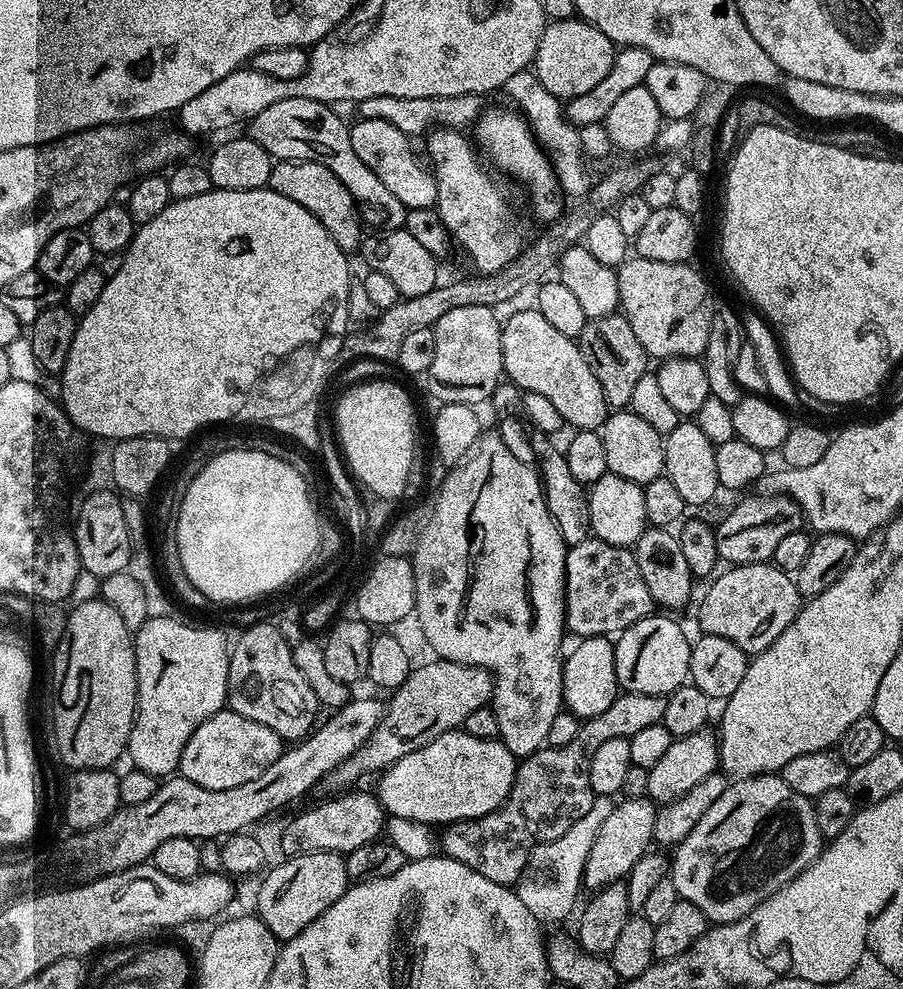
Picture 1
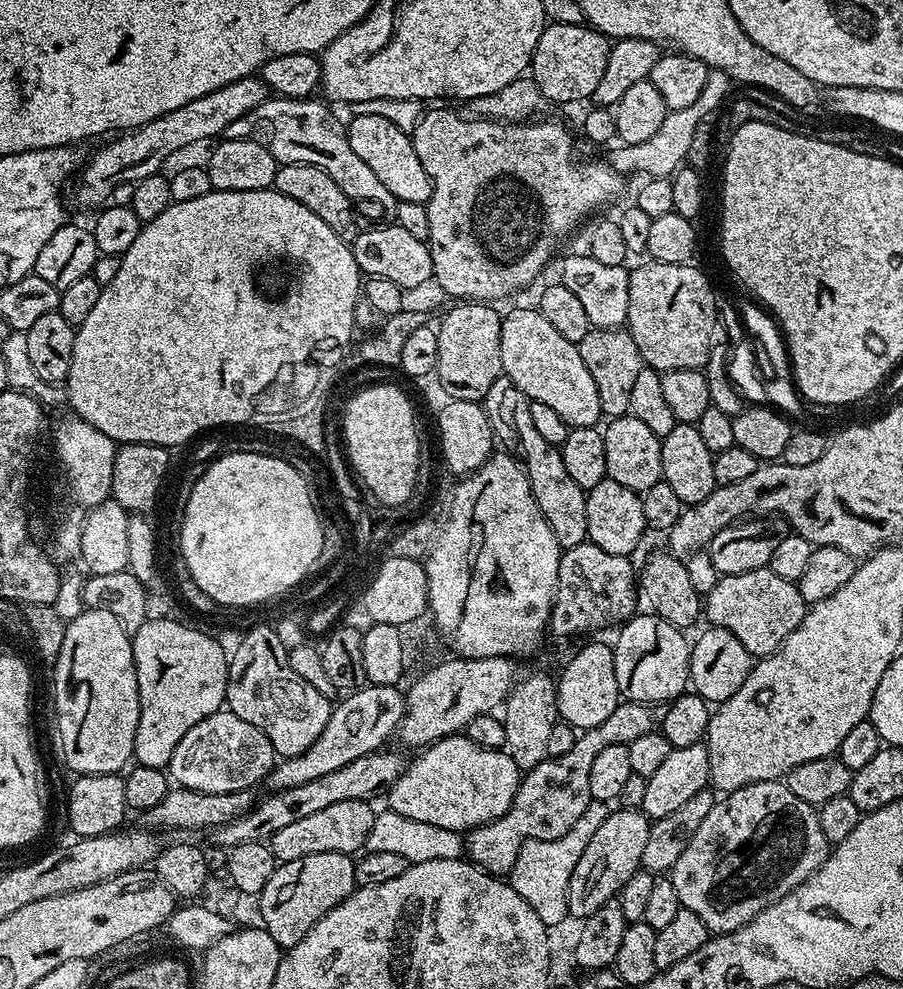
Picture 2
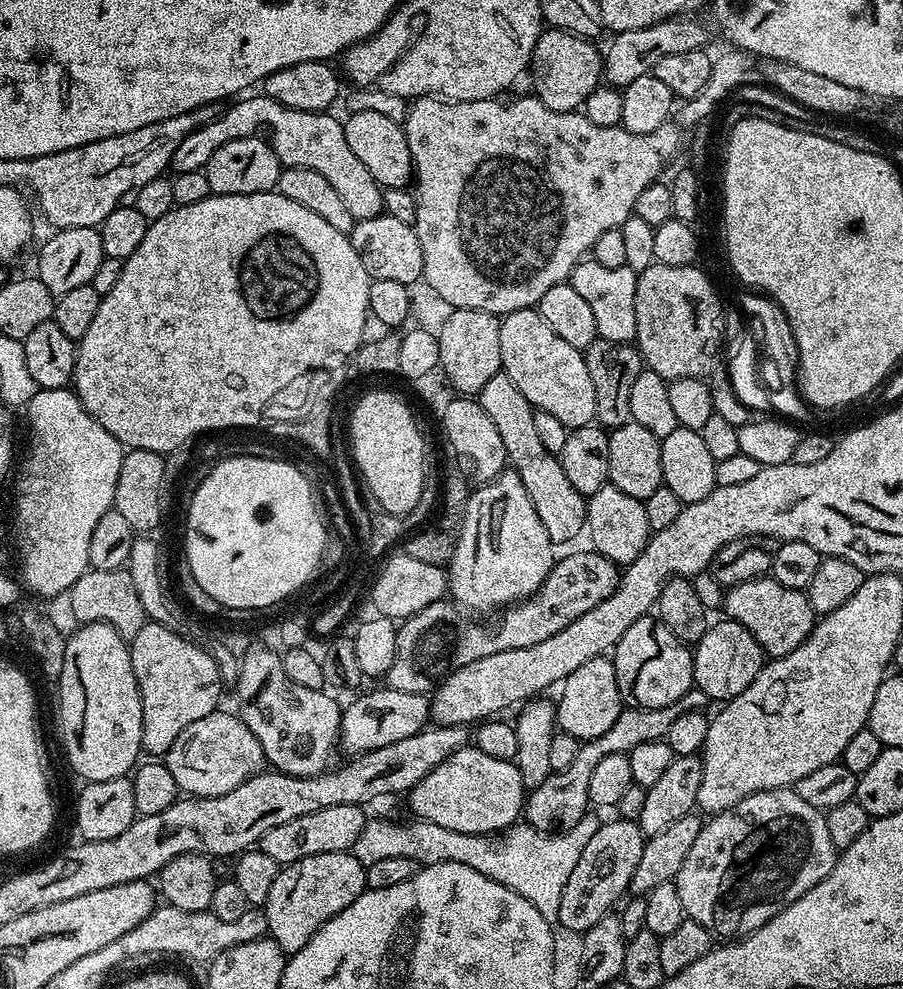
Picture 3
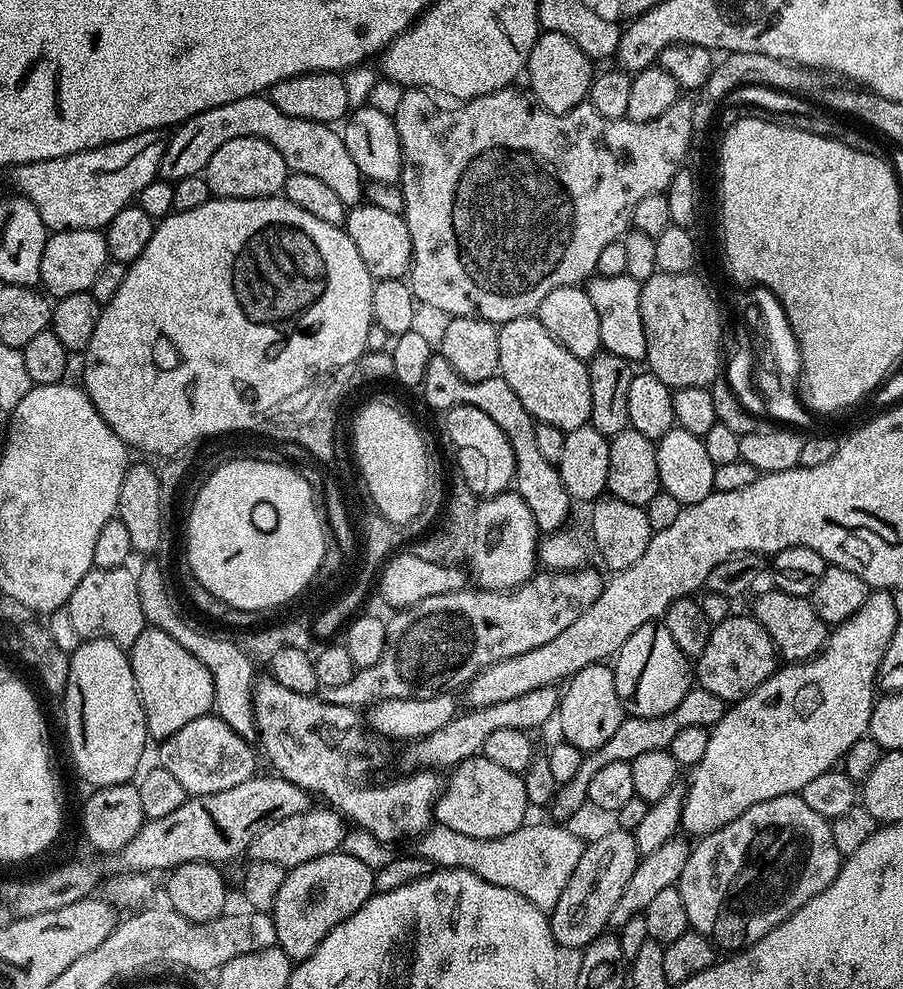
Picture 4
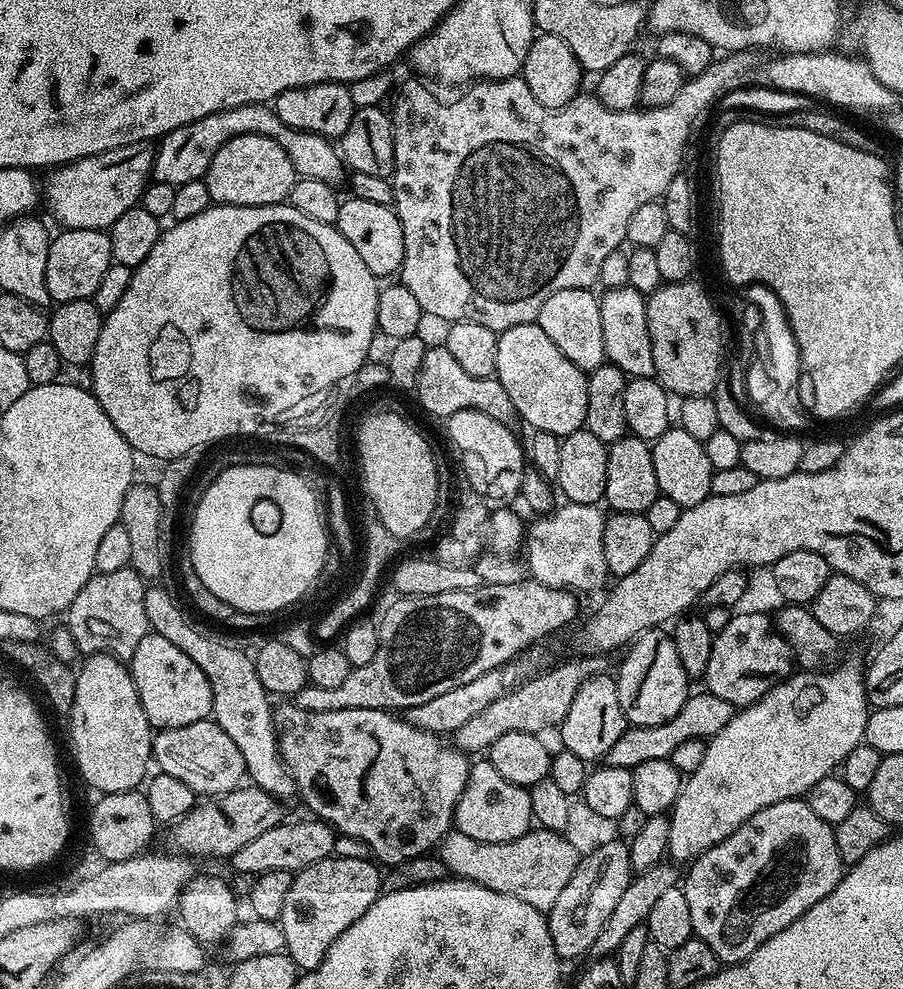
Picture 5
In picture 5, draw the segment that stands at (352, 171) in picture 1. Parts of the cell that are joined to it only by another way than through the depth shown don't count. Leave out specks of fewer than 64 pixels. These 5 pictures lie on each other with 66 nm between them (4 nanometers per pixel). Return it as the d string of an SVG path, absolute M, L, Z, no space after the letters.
M267 103L234 106L234 110L218 110L218 114L206 114L206 118L198 118L198 122L178 126L178 130L161 136L155 145L156 157L152 163L151 179L175 185L203 180L217 150L230 142L230 138L238 138L242 134L258 134L278 142L278 146L286 150L297 177L318 178L318 182L333 186L339 185L340 179L340 183L345 179L346 165L337 145L329 137L288 128Z

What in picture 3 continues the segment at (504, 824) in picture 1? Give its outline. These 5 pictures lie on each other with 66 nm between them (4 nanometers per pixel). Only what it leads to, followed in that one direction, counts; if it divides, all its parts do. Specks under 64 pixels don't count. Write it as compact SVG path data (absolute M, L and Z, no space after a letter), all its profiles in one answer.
M693 690L687 692L680 699L678 707L671 708L634 708L625 707L621 711L618 722L606 730L606 734L598 734L598 738L583 741L578 750L578 758L570 762L561 772L552 772L541 782L538 787L527 793L523 819L539 832L555 832L574 828L577 822L586 815L590 805L588 803L588 791L590 790L590 777L606 754L627 754L634 750L634 746L642 746L642 742L662 740L667 737L674 718L678 718L681 712L695 712L707 709L710 701L705 692Z

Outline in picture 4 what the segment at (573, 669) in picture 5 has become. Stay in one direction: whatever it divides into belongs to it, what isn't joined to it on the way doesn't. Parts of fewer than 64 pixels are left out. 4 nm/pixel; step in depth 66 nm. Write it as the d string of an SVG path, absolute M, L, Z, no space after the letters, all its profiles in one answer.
M555 687L530 690L530 694L522 694L518 698L509 698L506 702L496 702L494 706L468 708L461 711L446 726L434 730L434 734L421 736L411 741L404 752L405 769L408 770L451 770L463 760L483 753L486 738L494 734L494 730L522 730L531 733L532 728L540 728L548 719L557 715L560 707L561 693Z

